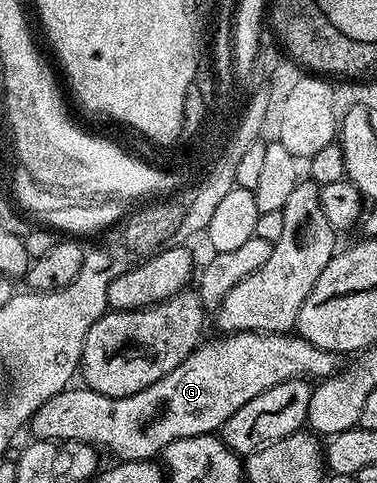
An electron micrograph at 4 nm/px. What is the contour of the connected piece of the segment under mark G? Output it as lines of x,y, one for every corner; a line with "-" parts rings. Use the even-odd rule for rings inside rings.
253,331
250,333
228,333
217,336
218,337
212,338
211,341
203,340
175,369
168,371
168,375
164,375
156,383
144,387
144,391
136,391
136,395
128,395
127,397
109,397
108,395
100,395
94,389
88,389
85,387
74,389
75,387
68,387
64,391
52,395
52,399
48,399
39,407
37,413
30,418
28,428
35,433
33,436
40,441
83,441
84,444
93,445
99,450
104,451
104,449
107,449
108,452
115,453
115,458
117,458
118,461
147,461
149,459
157,458
159,454
161,454
162,450
168,447
168,443
172,443
176,439
184,439
185,437
191,437
192,435
204,435
205,433
214,433
215,431
221,430
228,418
234,412
240,410
240,407
243,407
249,400
260,395
264,390
271,389
282,381
288,381
293,378
321,379
324,377
330,377
332,374
338,373
344,367
343,354
324,351
320,347
308,343
303,337
291,335
289,332
259,333

